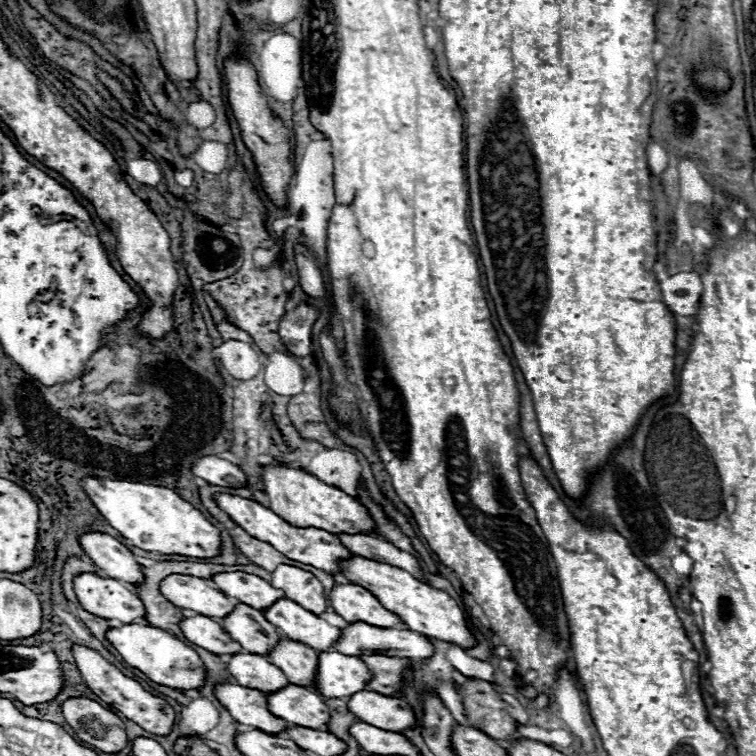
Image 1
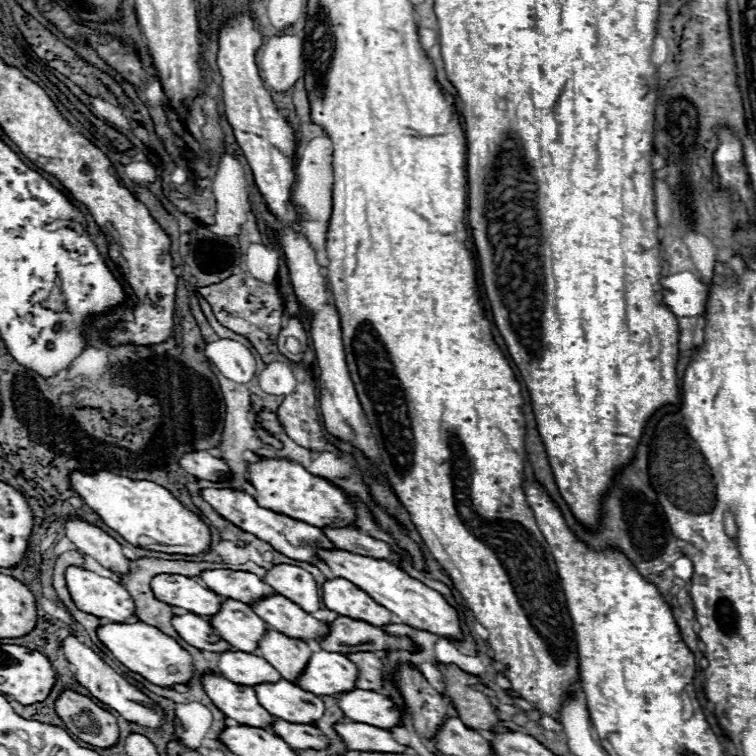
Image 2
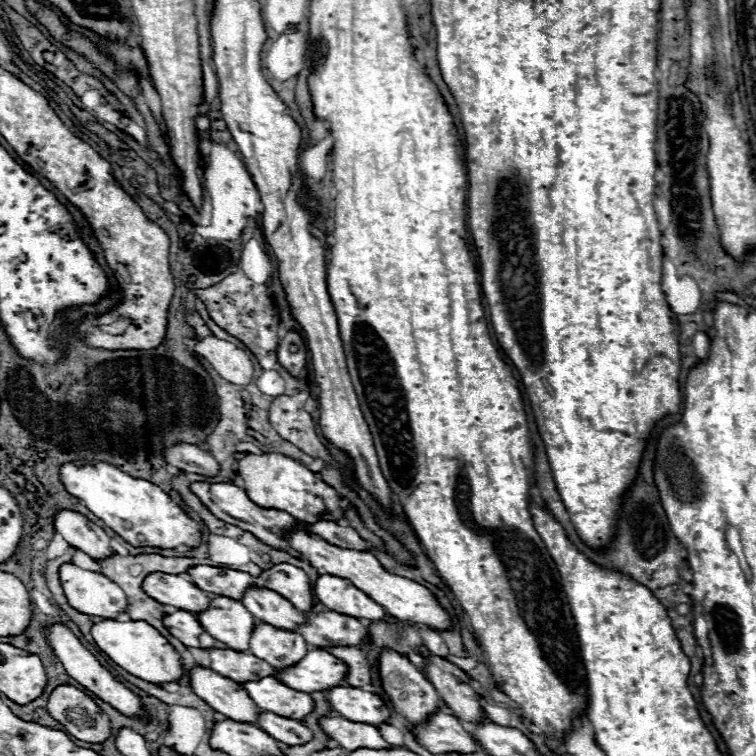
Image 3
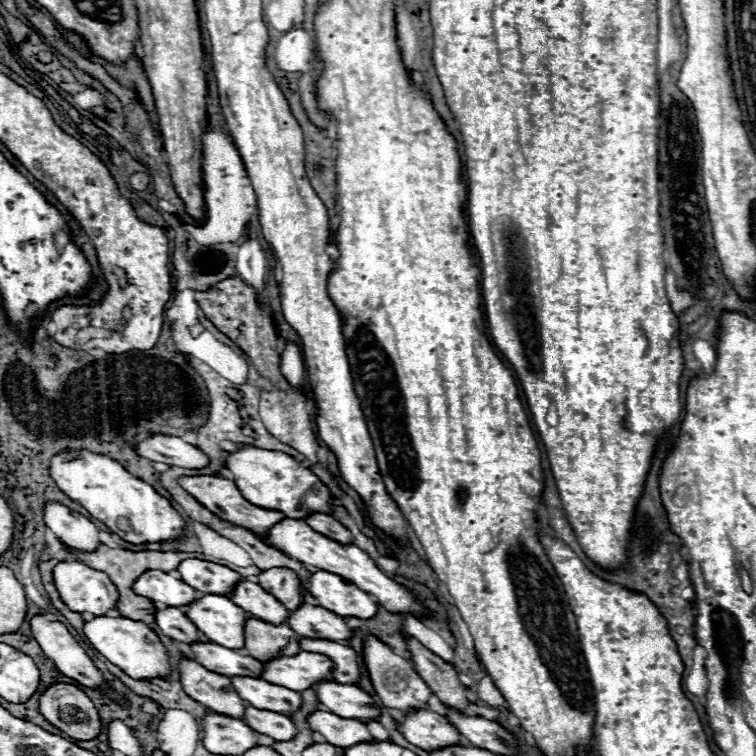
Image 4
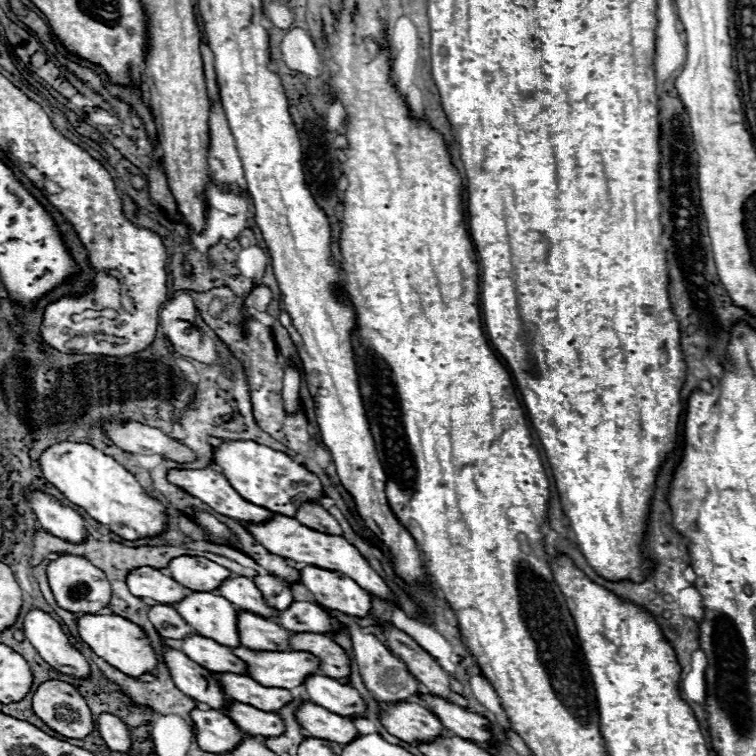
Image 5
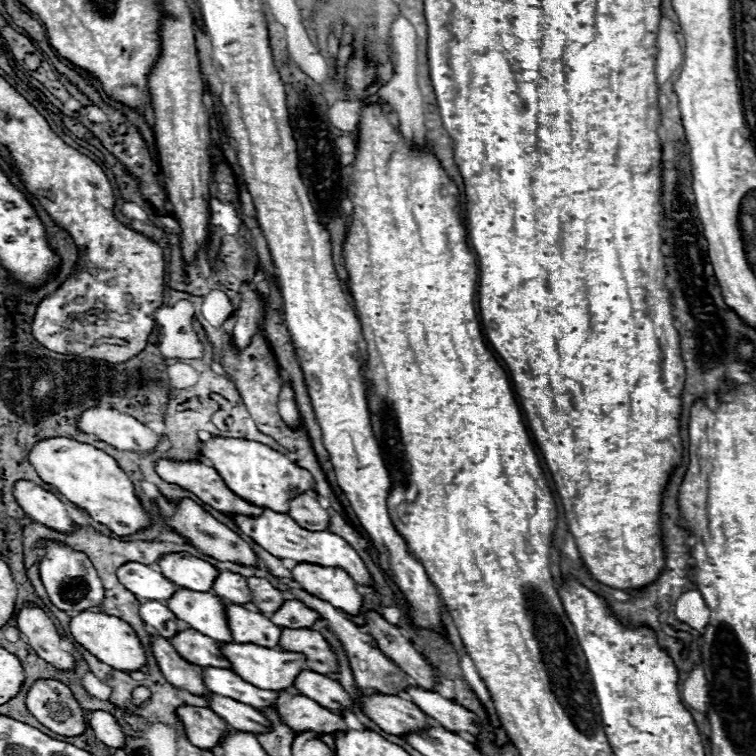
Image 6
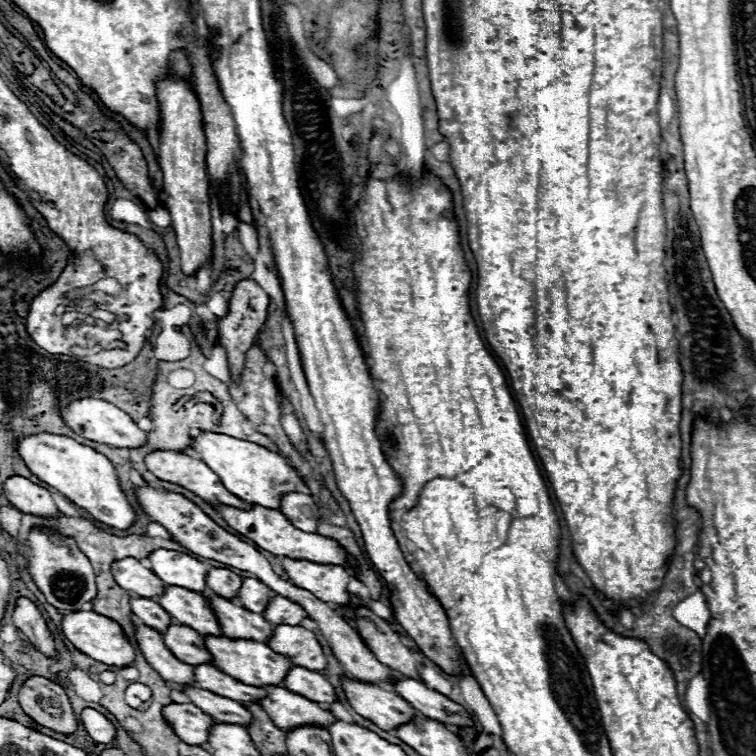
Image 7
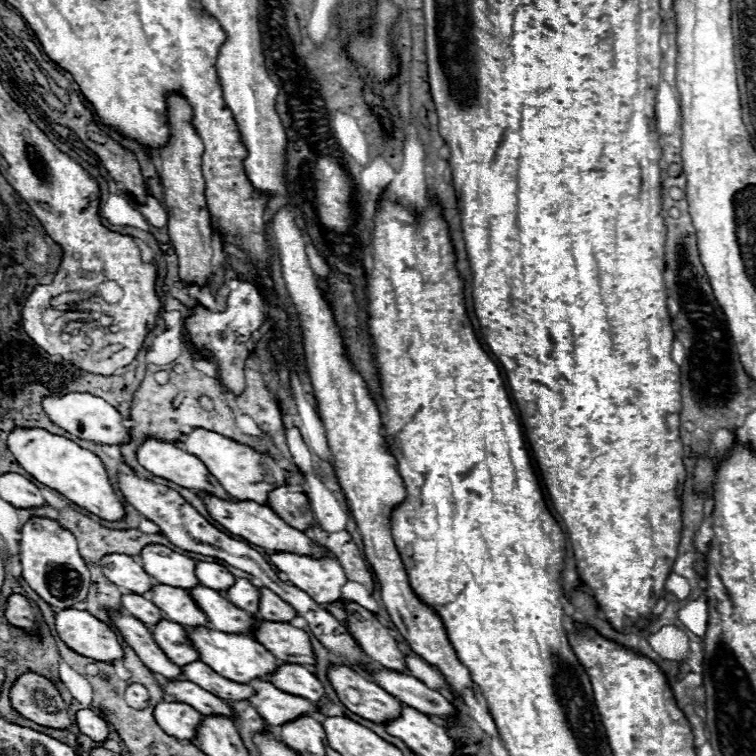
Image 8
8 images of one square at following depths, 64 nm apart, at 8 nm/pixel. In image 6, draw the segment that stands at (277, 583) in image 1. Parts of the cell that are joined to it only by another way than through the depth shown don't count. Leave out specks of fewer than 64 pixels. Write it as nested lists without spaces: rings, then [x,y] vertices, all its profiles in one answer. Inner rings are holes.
[[[248,578],[248,588],[254,594],[254,606],[262,612],[262,614],[272,614],[280,608],[280,604],[284,604],[284,592],[274,588],[270,584],[270,580],[266,578]]]

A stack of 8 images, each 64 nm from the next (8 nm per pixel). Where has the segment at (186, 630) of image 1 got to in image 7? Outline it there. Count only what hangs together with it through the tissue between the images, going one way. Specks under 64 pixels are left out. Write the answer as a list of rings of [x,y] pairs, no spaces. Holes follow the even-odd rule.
[[[132,598],[132,612],[134,616],[144,622],[150,628],[156,628],[158,632],[164,632],[164,628],[168,628],[168,624],[172,624],[172,616],[156,602],[150,598]]]

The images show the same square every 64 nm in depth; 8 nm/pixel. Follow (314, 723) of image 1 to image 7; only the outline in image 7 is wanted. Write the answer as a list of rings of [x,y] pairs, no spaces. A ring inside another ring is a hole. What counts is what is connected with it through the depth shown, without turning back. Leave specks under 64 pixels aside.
[[[200,664],[196,666],[194,672],[196,672],[196,682],[200,688],[216,692],[218,696],[224,696],[236,702],[260,702],[266,696],[262,688],[242,684],[210,664]]]

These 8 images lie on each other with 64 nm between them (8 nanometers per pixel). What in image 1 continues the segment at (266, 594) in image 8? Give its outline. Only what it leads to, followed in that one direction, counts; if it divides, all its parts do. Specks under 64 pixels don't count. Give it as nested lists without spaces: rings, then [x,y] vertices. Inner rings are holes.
[[[350,624],[332,648],[348,656],[382,654],[424,660],[434,654],[432,642],[418,632],[408,628],[372,628],[370,624]]]

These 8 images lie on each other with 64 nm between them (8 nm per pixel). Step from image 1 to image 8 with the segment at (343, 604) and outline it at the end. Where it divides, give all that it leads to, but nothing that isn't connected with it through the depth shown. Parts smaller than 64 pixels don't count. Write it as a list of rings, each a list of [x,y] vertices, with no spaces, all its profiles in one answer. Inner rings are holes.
[[[278,552],[270,554],[270,562],[280,572],[288,574],[288,582],[308,592],[318,604],[338,602],[342,596],[342,586],[348,582],[344,568],[334,556],[314,560],[310,556]]]

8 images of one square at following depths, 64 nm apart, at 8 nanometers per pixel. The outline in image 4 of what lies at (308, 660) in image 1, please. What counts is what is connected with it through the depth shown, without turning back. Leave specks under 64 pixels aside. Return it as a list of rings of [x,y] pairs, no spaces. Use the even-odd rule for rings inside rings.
[[[248,618],[246,620],[246,652],[262,662],[268,662],[268,660],[274,660],[276,656],[296,656],[302,648],[298,644],[300,636],[288,628],[288,626],[274,626],[274,624],[268,624],[268,622],[262,622],[262,620],[256,620],[256,618]]]

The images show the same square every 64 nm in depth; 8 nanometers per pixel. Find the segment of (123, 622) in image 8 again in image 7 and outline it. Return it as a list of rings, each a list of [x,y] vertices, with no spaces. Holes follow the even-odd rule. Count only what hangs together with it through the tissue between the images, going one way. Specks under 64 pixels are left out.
[[[138,624],[136,626],[136,644],[140,652],[146,656],[150,666],[166,680],[166,682],[176,682],[182,686],[196,686],[196,678],[192,672],[190,664],[180,662],[164,644],[160,632]]]

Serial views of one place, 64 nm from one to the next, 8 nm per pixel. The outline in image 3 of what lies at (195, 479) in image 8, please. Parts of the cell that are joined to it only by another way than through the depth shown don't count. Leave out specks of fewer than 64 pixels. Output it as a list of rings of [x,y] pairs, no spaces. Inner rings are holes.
[[[196,482],[190,486],[190,490],[206,504],[206,508],[220,520],[228,522],[228,524],[234,524],[246,532],[252,532],[258,540],[262,540],[264,544],[276,548],[276,550],[284,550],[288,552],[290,556],[294,558],[300,558],[300,554],[288,544],[288,540],[284,540],[284,534],[288,534],[292,528],[298,526],[298,520],[292,518],[290,514],[282,512],[282,510],[270,510],[270,508],[260,508],[256,506],[246,490],[234,486],[234,484],[206,484],[206,482]]]

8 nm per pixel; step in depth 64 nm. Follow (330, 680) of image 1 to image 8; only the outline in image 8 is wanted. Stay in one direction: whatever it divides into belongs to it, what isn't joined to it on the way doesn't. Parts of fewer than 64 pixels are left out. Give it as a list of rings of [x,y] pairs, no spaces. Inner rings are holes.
[[[190,628],[190,640],[194,642],[194,648],[200,652],[204,664],[216,668],[220,676],[228,676],[228,680],[236,680],[240,684],[248,684],[248,680],[256,680],[256,678],[270,680],[270,676],[282,664],[260,642],[244,634],[224,634],[214,628]]]

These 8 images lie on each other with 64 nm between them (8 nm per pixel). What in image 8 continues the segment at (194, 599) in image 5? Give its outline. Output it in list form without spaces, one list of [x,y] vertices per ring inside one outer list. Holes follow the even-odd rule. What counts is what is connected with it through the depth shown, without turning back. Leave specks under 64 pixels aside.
[[[158,584],[150,590],[150,600],[166,614],[168,620],[172,620],[176,624],[184,624],[188,628],[198,628],[200,624],[210,626],[202,608],[196,604],[196,600],[184,588]]]

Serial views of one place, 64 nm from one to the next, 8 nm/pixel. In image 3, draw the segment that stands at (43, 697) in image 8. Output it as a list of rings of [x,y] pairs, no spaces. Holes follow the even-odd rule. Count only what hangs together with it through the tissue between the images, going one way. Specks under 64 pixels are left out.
[[[58,686],[48,698],[48,712],[74,738],[90,744],[102,744],[112,736],[110,716],[94,700],[74,686]]]

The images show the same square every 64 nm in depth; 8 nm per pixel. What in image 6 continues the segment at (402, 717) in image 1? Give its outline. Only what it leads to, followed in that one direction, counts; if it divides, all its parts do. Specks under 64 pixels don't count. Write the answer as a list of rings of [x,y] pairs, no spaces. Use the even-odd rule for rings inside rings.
[[[302,670],[294,682],[294,686],[308,696],[310,700],[316,700],[322,708],[328,708],[332,712],[342,712],[342,710],[352,710],[356,706],[356,698],[350,696],[338,682],[332,678],[312,672],[312,670]]]

